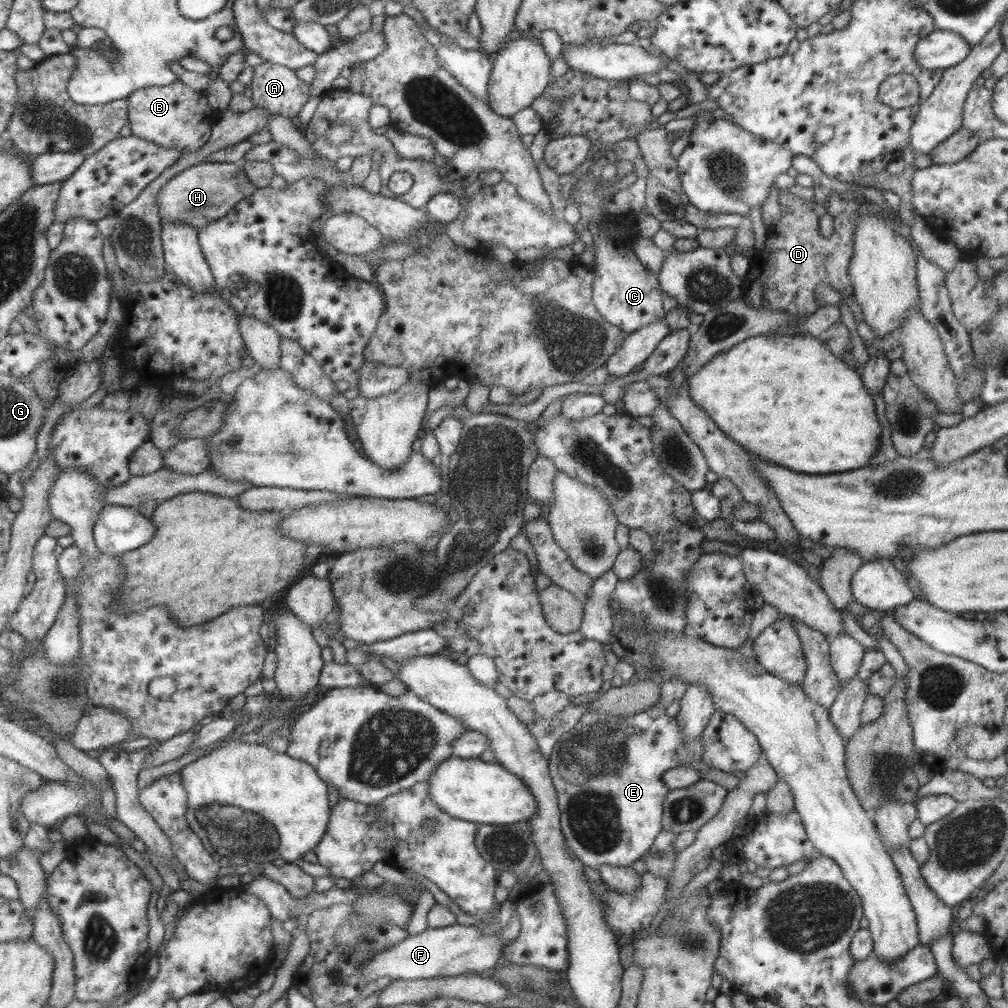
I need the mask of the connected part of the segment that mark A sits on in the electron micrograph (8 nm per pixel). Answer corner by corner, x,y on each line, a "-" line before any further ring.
263,62
252,69
252,77
245,90
249,94
253,106
260,106
270,114
280,114
294,120
299,109
310,98
310,84
299,80
293,70
280,64

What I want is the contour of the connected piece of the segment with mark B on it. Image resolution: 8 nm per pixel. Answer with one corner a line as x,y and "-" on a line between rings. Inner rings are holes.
176,78
162,87
138,88
122,102
126,105
131,135
163,148
178,148
189,153
210,137
210,128
219,117
219,112
207,103
205,91
195,91

